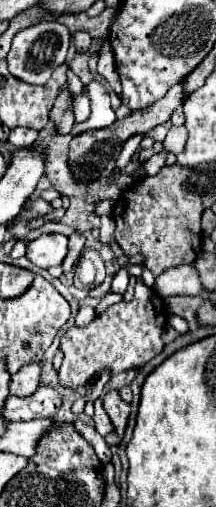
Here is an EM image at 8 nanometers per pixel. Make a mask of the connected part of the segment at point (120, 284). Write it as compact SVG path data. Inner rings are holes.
M119 269L119 271L111 277L111 291L113 291L113 293L125 293L127 283L129 283L129 273L127 273L127 269Z

